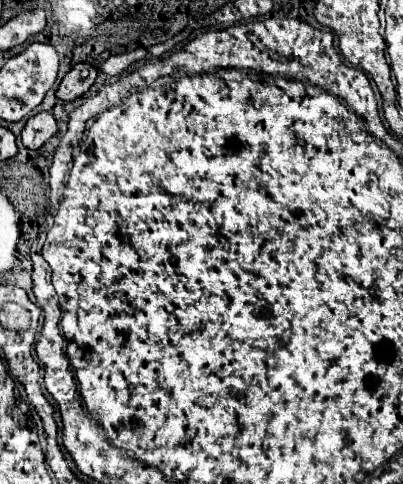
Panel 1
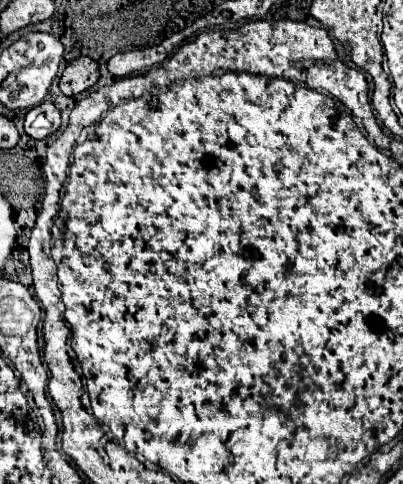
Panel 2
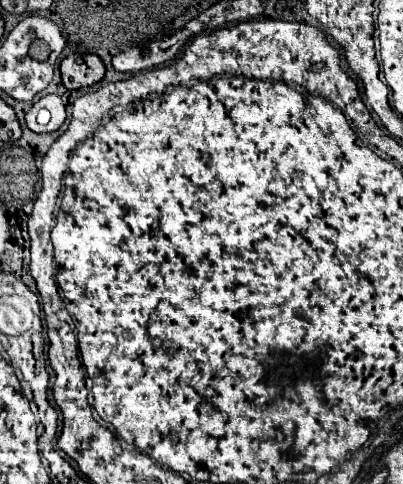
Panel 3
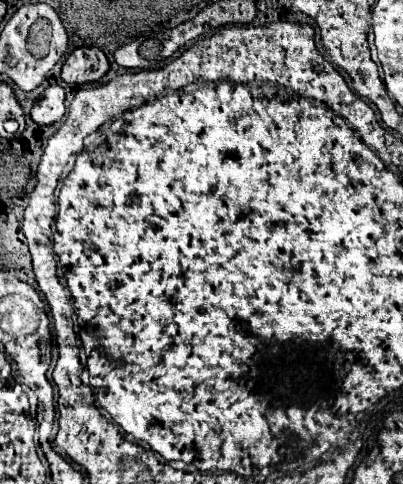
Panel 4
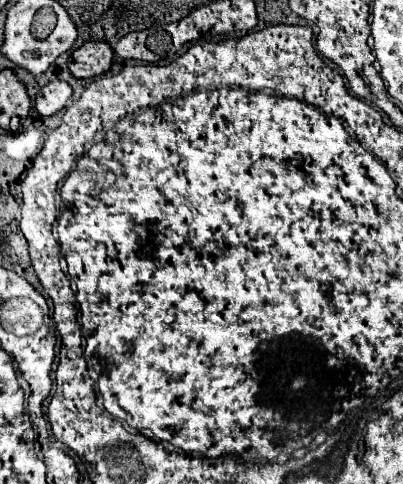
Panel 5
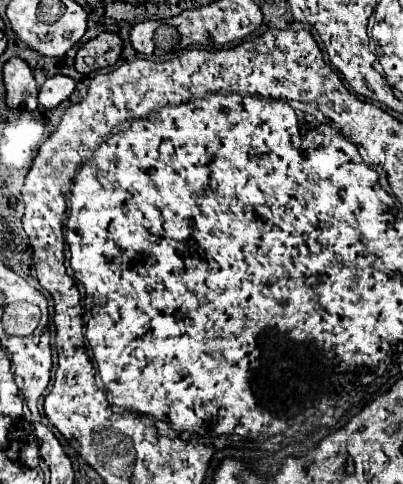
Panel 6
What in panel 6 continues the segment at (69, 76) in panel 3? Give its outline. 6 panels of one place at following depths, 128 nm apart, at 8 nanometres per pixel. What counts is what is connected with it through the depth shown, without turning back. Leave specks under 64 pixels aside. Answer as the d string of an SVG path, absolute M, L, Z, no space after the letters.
M102 32L88 40L76 54L76 70L92 74L96 70L114 66L122 52L122 38L116 32Z

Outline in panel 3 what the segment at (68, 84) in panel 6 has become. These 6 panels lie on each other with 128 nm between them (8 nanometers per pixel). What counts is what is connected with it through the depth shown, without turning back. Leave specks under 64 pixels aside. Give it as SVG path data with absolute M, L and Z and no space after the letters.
M56 94L42 96L28 112L26 112L26 124L34 132L52 132L62 126L66 120L64 102Z

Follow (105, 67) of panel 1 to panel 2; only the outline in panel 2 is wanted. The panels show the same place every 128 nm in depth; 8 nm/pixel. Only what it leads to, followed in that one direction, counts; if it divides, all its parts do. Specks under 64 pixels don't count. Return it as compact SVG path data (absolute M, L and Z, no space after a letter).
M154 46L152 48L142 48L142 50L130 50L130 52L120 52L108 60L108 70L114 76L128 76L138 70L146 70L150 66L160 64L166 58L166 54L156 56Z

